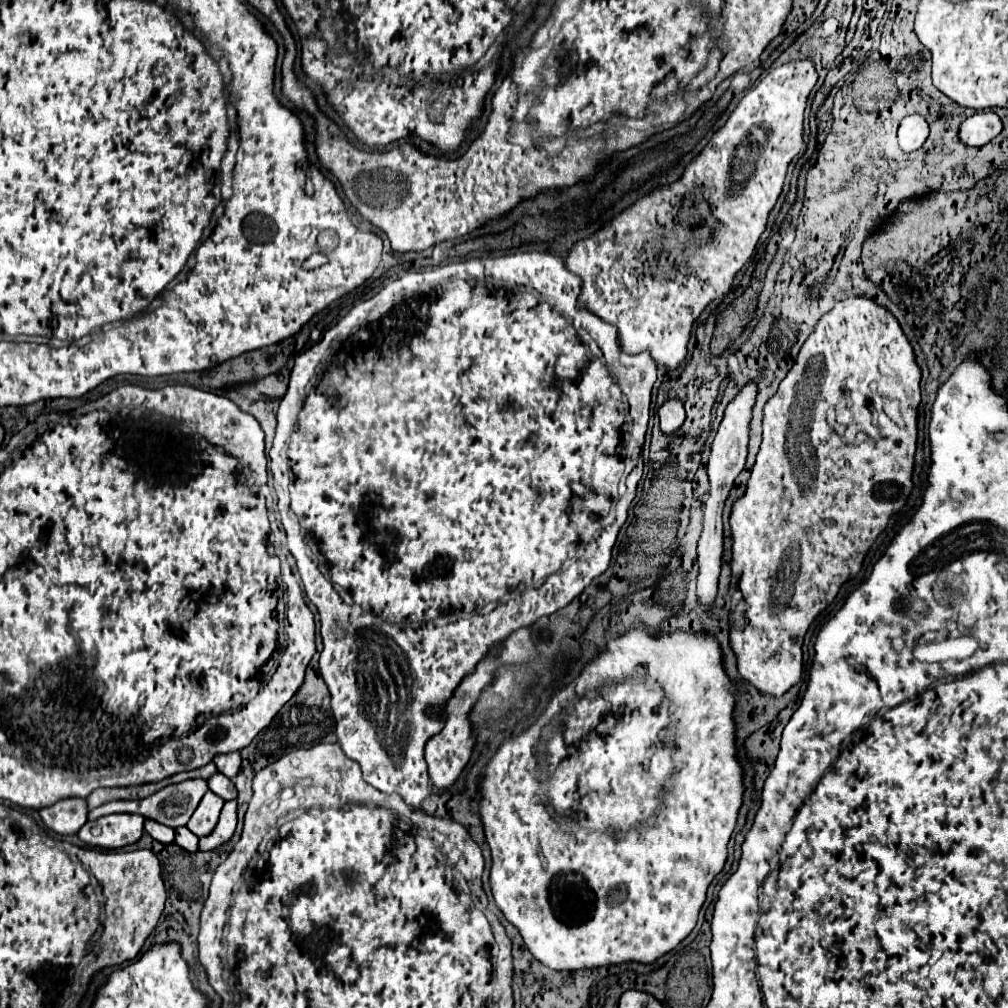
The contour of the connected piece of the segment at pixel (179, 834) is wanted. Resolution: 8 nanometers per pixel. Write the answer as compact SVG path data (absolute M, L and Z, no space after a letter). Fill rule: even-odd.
M186 827L176 829L176 839L174 839L174 843L180 845L180 847L182 847L184 851L188 851L188 853L196 853L196 851L198 851L198 837L196 837L192 831L188 831Z

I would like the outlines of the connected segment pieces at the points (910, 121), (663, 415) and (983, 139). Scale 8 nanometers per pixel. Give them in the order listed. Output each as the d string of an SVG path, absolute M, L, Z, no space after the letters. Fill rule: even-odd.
M908 115L900 121L898 127L898 143L902 147L902 151L910 153L916 151L924 145L928 137L928 123L922 115Z
M668 399L660 409L658 409L658 417L660 417L660 429L664 433L674 433L680 429L680 425L686 419L684 413L684 405L680 399Z
M980 111L962 121L958 129L958 137L968 147L982 147L990 143L1000 131L1002 131L1002 123L998 115L992 111Z

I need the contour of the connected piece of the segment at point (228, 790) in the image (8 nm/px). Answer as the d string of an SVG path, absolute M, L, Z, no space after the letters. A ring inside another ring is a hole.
M216 773L216 775L212 775L212 777L208 779L208 789L210 789L212 793L216 793L218 797L222 797L224 801L236 799L236 795L238 795L234 783L232 783L226 775L222 775L222 773Z

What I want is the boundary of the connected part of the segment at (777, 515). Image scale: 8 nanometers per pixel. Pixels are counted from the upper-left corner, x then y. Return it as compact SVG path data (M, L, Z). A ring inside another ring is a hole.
M848 297L848 299L844 299L844 301L840 301L840 303L836 303L836 305L834 305L834 309L832 309L832 311L830 311L830 313L826 313L826 315L824 315L824 317L822 317L822 319L820 319L820 321L818 321L818 325L816 325L816 329L814 329L814 333L812 333L812 335L810 335L810 337L808 337L808 341L806 341L806 343L804 343L804 347L802 347L802 349L800 349L800 355L798 355L798 359L796 359L796 365L794 365L794 367L792 367L792 369L790 369L790 371L788 371L788 375L786 375L786 379L784 379L784 381L782 381L782 383L780 383L780 387L778 387L778 391L776 391L776 395L774 395L774 397L772 397L772 399L770 399L770 401L768 401L768 403L766 403L766 405L764 405L764 435L762 435L762 445L760 445L760 451L758 451L758 457L756 457L756 463L754 463L754 471L752 471L752 477L750 477L750 481L748 481L748 489L746 489L746 493L744 493L744 495L742 495L742 497L740 497L740 499L738 499L738 501L736 501L736 503L734 503L734 509L732 509L732 515L730 515L730 527L732 527L732 541L734 541L734 545L732 545L732 563L730 563L730 565L732 565L732 577L731 577L731 583L730 583L730 588L729 588L729 594L730 594L730 601L731 601L731 603L732 603L732 604L734 604L734 605L732 605L732 615L730 615L730 641L732 641L732 649L734 649L734 653L736 653L736 657L738 657L738 671L740 671L740 675L742 675L742 677L744 677L744 679L748 679L748 681L750 681L750 683L752 683L752 685L754 685L754 687L756 687L756 689L760 689L760 691L762 691L762 693L764 693L764 695L784 695L784 693L786 693L786 691L788 691L788 689L790 689L790 687L792 687L792 685L796 685L796 683L798 683L798 681L800 681L800 679L802 679L802 639L804 639L804 635L806 635L806 631L808 631L808 627L810 627L810 623L812 623L812 621L814 621L814 619L816 619L816 615L818 615L818 613L820 613L820 611L824 611L824 609L826 609L826 607L828 607L828 605L830 605L830 603L832 603L832 601L834 601L834 597L836 597L836 593L838 593L838 589L840 589L840 585L842 585L842 583L846 583L846 581L848 581L848 579L852 579L852 577L854 577L854 575L856 575L856 573L858 573L858 571L860 571L860 567L862 567L862 559L864 559L864 555L866 555L866 553L868 553L868 549L870 549L870 547L872 547L872 543L874 543L874 541L876 541L876 537L878 537L878 535L880 535L880 533L882 533L882 531L884 531L884 529L886 529L886 525L888 525L888 519L890 519L890 517L892 517L892 515L894 515L894 513L896 513L896 511L900 511L900 509L902 509L902 507L904 507L904 505L906 505L906 499L908 499L908 495L910 495L910 491L912 491L912 465L914 465L914 451L916 451L916 421L918 421L918 405L920 405L920 367L918 367L918 365L916 365L916 359L914 359L914 353L912 353L912 345L910 345L910 341L908 341L908 339L906 339L906 335L904 335L904 333L902 333L902 329L900 329L900 325L898 325L898 321L896 321L896 319L894 319L894 317L892 317L892 315L890 315L890 313L888 313L888 311L886 311L886 309L884 309L884 307L882 307L882 305L878 305L878 303L876 303L876 301L874 301L874 299L866 299L866 297ZM828 407L832 407L832 409L834 409L834 411L838 411L838 413L836 413L836 417L834 417L834 425L830 425L830 423L828 423L828 421L826 421L826 409L828 409ZM842 425L844 425L844 431L848 431L848 433L854 433L854 435L856 435L856 433L860 433L860 431L862 431L862 433L868 433L868 439L866 439L866 441L864 441L864 443L860 443L860 445L854 445L854 443L846 443L846 441L844 441L844 439L840 439L840 433L838 433L838 431L840 431L840 427L842 427Z

